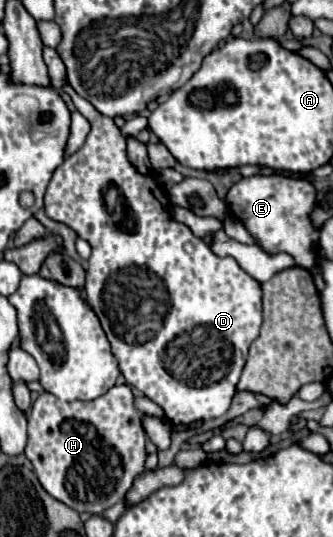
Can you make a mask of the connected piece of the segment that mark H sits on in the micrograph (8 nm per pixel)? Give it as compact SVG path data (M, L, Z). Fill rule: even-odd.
M127 384L111 388L107 396L101 396L93 402L73 402L61 404L55 396L43 392L37 402L33 404L27 422L29 422L29 440L25 448L25 456L31 460L33 470L43 484L43 488L57 498L59 502L67 504L77 512L91 512L103 514L107 508L117 504L125 498L127 490L131 488L135 476L139 476L145 468L145 430L143 430L143 416L133 404L133 394Z

